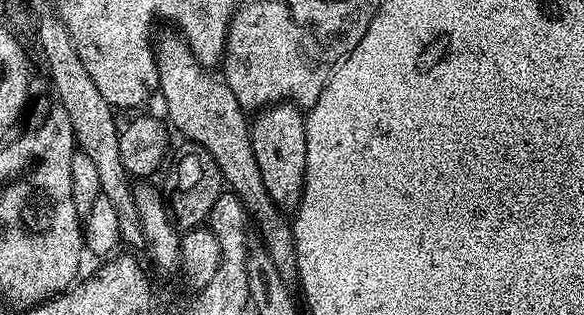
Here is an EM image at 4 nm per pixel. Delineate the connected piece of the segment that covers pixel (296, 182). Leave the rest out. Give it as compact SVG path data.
M282 103L268 106L252 118L249 134L251 147L255 147L255 163L259 163L259 175L267 186L267 195L286 215L296 214L305 190L307 171L306 114L296 105Z

